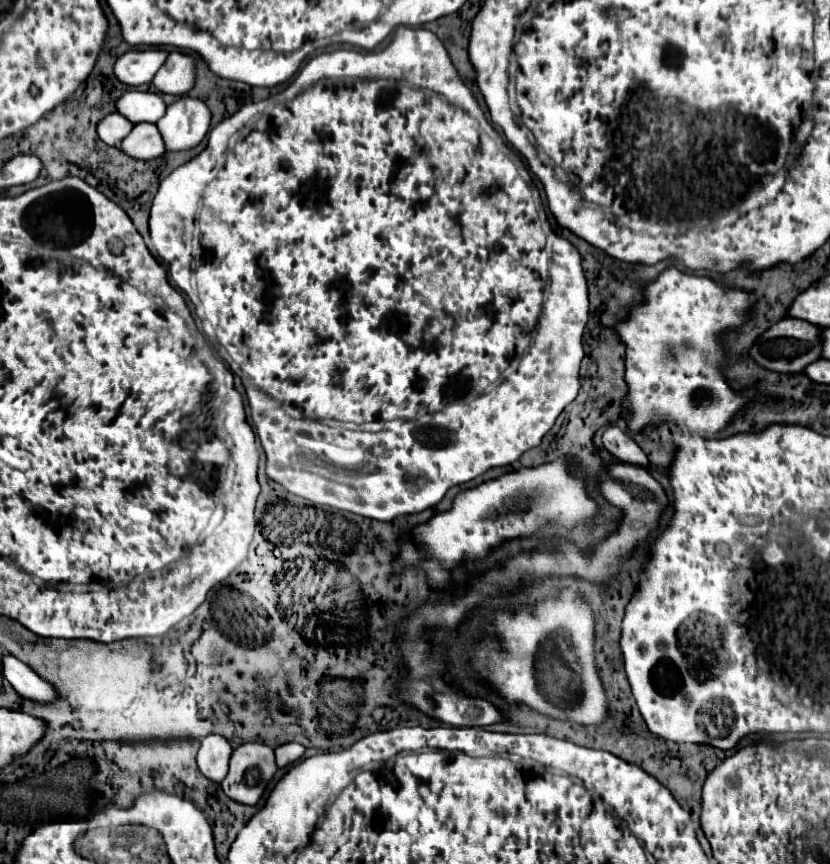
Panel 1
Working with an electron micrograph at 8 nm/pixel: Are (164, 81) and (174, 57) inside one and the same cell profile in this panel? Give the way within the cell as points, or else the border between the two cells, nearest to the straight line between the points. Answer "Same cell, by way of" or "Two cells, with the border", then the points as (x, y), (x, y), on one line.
Same cell, by way of (176, 74)

